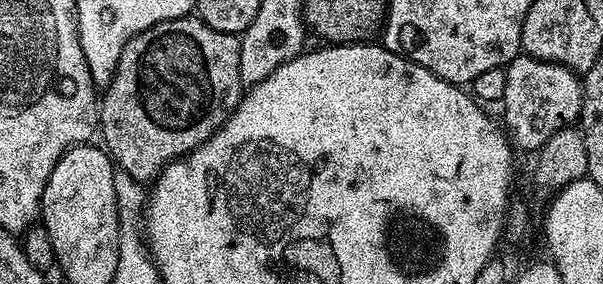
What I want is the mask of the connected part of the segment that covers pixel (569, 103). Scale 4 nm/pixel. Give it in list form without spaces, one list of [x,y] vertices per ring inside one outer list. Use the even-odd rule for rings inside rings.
[[[521,55],[506,66],[504,74],[506,91],[502,102],[502,125],[517,150],[539,151],[555,132],[571,126],[579,118],[584,87],[581,78],[566,66]]]

